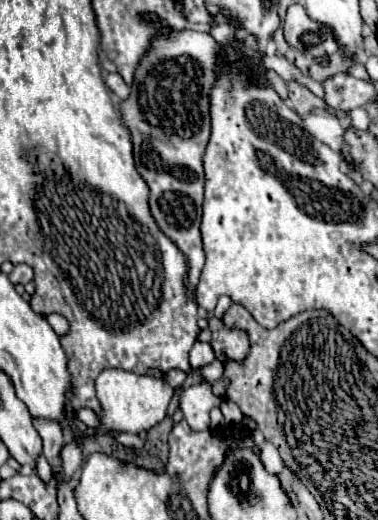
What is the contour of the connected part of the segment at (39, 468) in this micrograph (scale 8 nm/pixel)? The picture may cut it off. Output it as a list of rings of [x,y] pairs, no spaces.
[[[39,455],[37,461],[35,461],[35,473],[37,473],[45,483],[51,479],[51,465],[49,465],[49,461],[47,461],[43,455]]]

